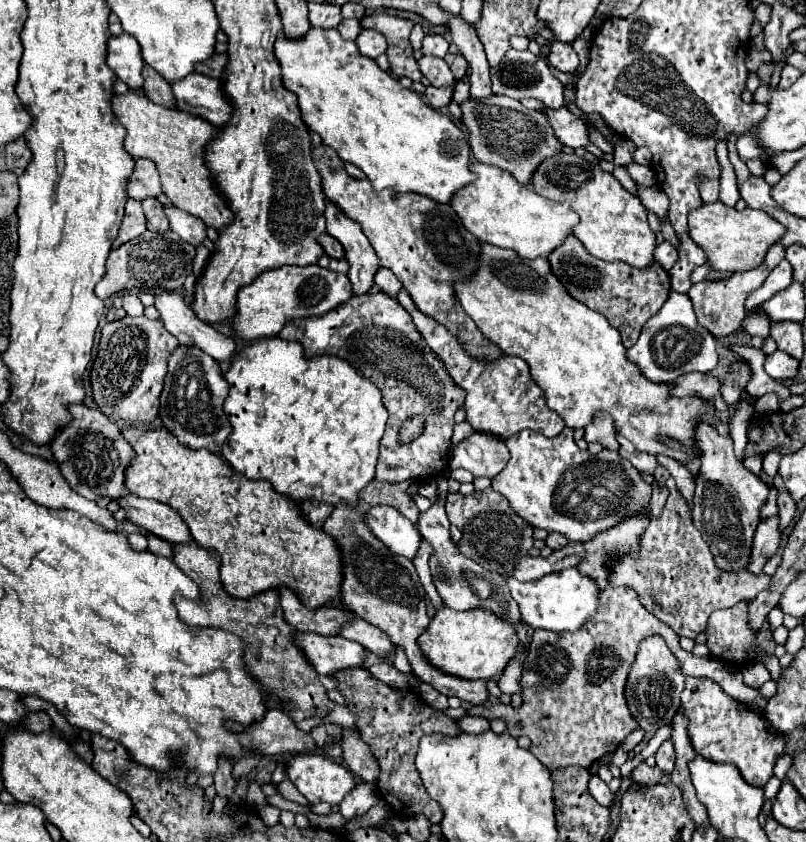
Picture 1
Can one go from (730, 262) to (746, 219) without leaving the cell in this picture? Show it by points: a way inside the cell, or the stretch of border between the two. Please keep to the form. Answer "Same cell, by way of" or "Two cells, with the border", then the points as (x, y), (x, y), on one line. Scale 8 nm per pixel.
Same cell, by way of (730, 242)

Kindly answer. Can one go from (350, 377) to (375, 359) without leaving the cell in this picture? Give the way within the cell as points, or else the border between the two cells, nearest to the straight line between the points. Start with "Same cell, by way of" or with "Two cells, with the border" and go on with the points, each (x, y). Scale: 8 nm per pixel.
Two cells, with the border (327, 353), (338, 356), (352, 364), (381, 391), (383, 404), (388, 412), (388, 422), (379, 444), (380, 451)

